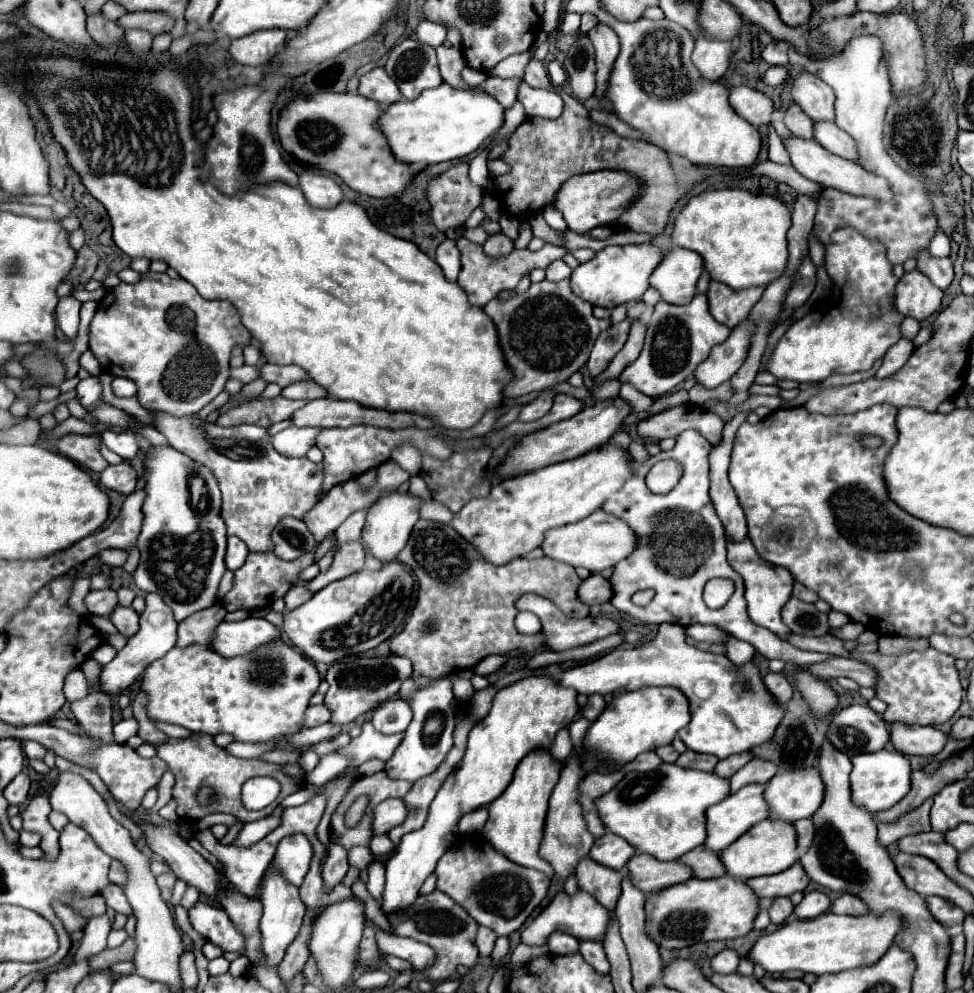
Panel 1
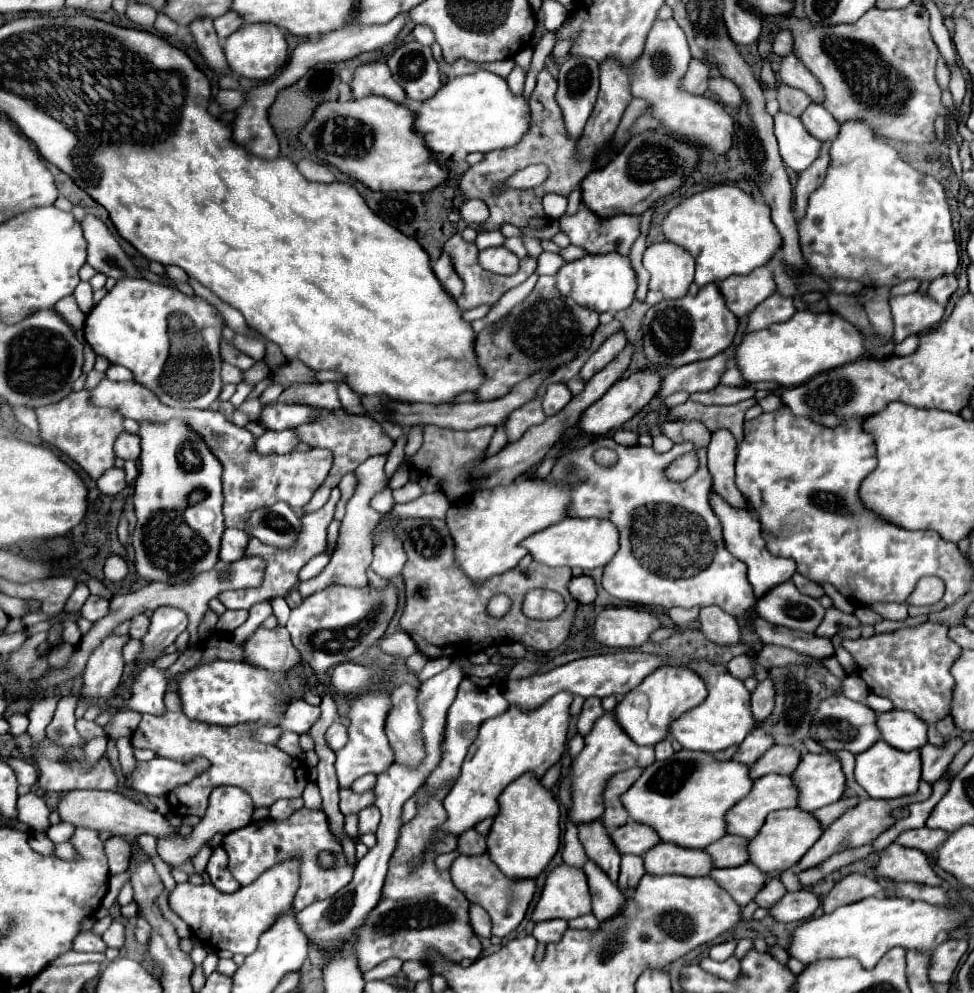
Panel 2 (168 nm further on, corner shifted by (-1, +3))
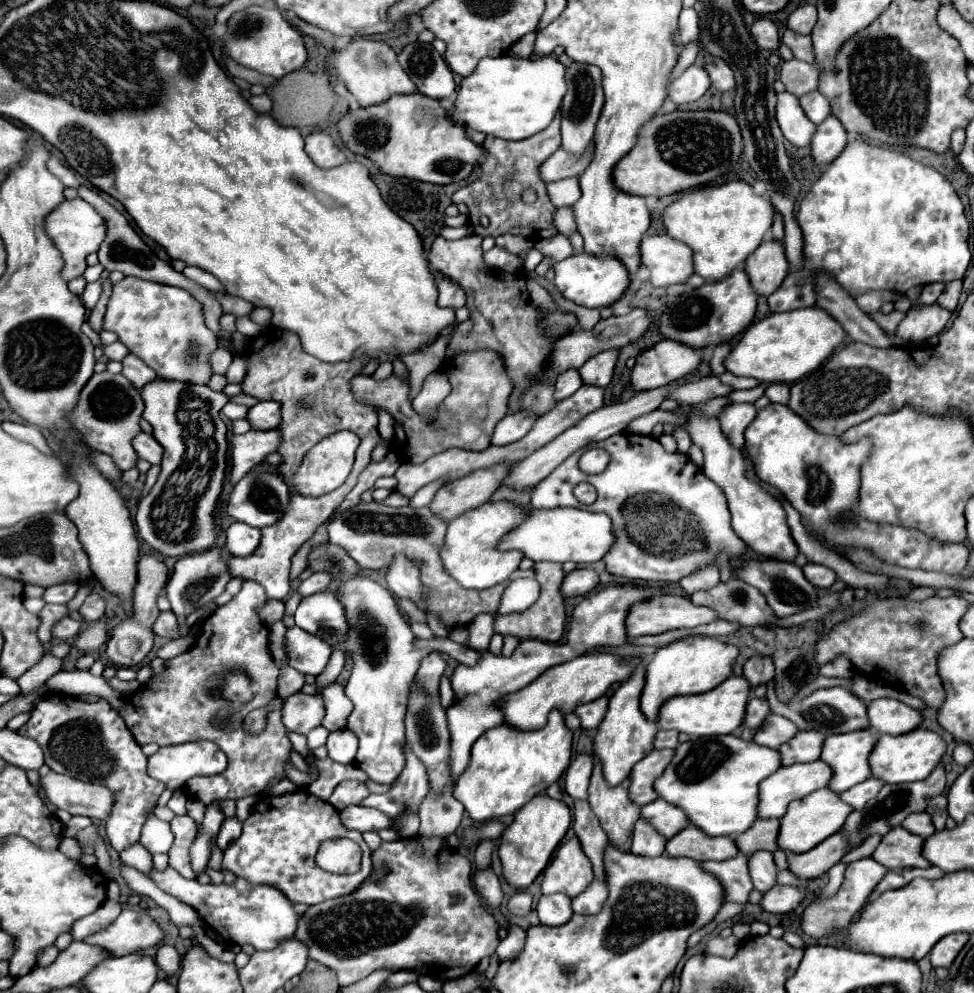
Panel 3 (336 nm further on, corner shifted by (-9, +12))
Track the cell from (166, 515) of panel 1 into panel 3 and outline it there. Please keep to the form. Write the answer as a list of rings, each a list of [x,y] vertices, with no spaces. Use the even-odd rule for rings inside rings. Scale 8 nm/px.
[[[156,379],[152,381],[152,385],[144,385],[140,393],[146,403],[144,419],[154,427],[154,437],[164,447],[164,457],[160,463],[162,473],[156,485],[138,503],[138,513],[136,513],[138,535],[162,557],[184,557],[190,553],[206,551],[216,543],[216,527],[212,513],[218,495],[222,491],[224,471],[226,471],[226,451],[228,451],[228,441],[226,441],[228,429],[220,419],[220,409],[228,403],[228,397],[224,393],[212,391],[208,385],[188,385],[186,381],[164,381],[164,379]]]

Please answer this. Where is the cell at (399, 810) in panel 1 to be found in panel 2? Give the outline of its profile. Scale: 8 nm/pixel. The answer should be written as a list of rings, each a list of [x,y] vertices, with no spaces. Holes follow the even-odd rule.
[[[368,806],[360,812],[360,822],[358,822],[358,830],[360,834],[374,834],[378,830],[378,820],[380,820],[380,812],[376,810],[376,806]]]

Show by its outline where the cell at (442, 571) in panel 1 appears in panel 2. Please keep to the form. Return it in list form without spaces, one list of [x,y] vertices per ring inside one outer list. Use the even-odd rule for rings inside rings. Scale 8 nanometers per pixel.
[[[402,520],[398,530],[408,554],[404,568],[406,608],[400,618],[400,628],[416,642],[418,650],[426,658],[472,656],[486,650],[494,642],[522,642],[526,648],[546,654],[558,648],[570,634],[578,610],[576,598],[568,592],[568,582],[572,580],[570,568],[550,568],[534,560],[526,572],[512,568],[504,574],[488,578],[482,584],[476,584],[454,564],[454,542],[444,520]],[[532,588],[548,588],[562,594],[568,602],[568,610],[564,610],[556,620],[526,618],[520,606],[524,594]],[[496,594],[506,594],[512,600],[510,610],[502,618],[494,618],[486,612],[490,598]]]

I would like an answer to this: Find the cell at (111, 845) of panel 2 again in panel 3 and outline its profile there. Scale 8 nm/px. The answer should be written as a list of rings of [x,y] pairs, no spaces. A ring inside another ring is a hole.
[[[48,693],[34,705],[28,723],[22,725],[18,733],[40,743],[44,763],[52,771],[76,779],[90,779],[116,793],[116,805],[106,817],[106,837],[116,851],[140,839],[142,825],[166,787],[148,775],[148,757],[142,753],[142,747],[128,731],[120,713],[116,713],[108,701],[98,699],[96,703],[86,703],[72,695]]]

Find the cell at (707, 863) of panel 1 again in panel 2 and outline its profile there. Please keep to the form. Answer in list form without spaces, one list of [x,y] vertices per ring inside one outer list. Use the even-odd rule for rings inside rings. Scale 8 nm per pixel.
[[[726,834],[712,846],[706,846],[704,852],[712,856],[714,868],[734,868],[734,866],[742,866],[748,862],[746,846],[748,846],[746,838]]]

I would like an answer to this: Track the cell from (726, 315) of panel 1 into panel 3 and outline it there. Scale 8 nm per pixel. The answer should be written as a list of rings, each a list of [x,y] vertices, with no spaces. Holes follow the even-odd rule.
[[[774,239],[764,241],[746,259],[746,271],[750,275],[754,289],[760,295],[774,293],[788,273],[788,261],[782,241],[774,241]]]

